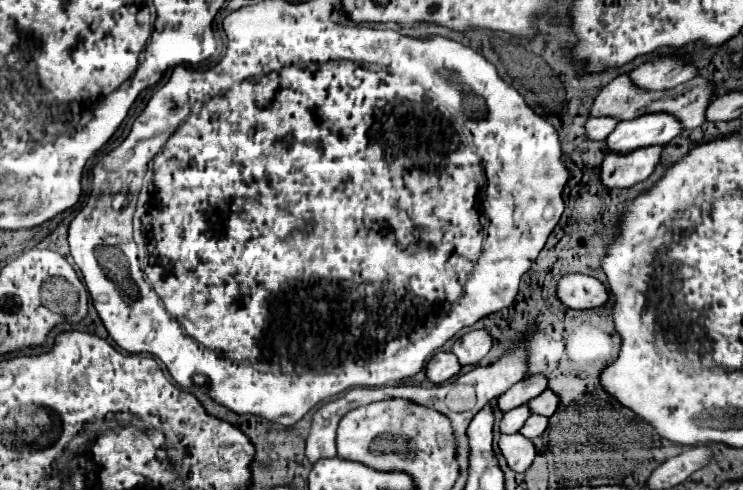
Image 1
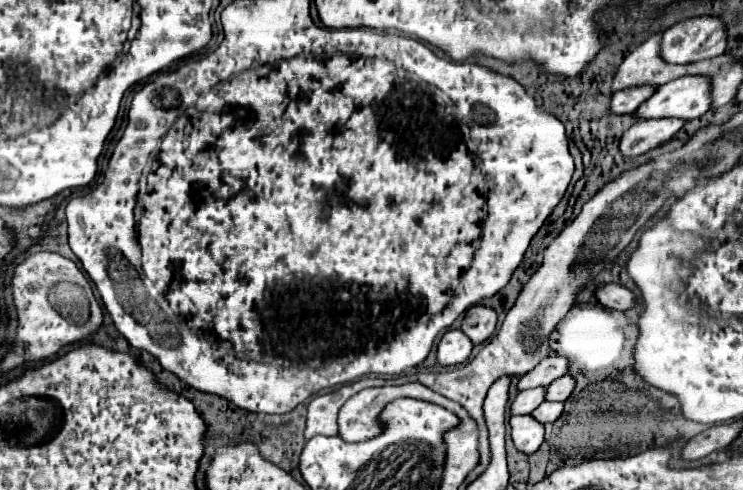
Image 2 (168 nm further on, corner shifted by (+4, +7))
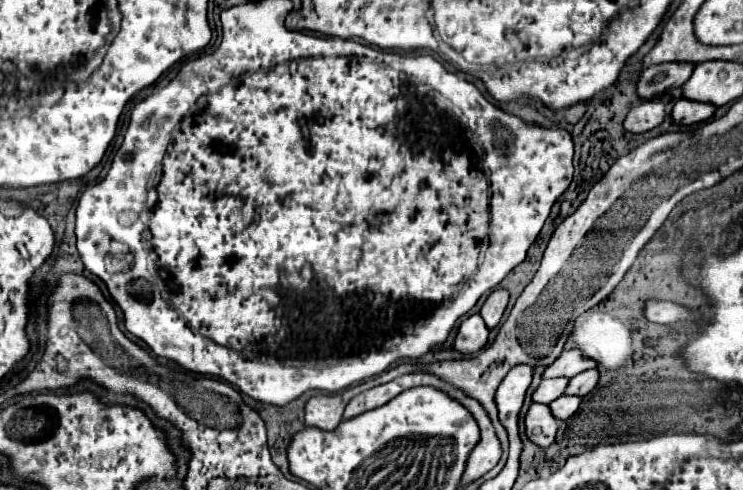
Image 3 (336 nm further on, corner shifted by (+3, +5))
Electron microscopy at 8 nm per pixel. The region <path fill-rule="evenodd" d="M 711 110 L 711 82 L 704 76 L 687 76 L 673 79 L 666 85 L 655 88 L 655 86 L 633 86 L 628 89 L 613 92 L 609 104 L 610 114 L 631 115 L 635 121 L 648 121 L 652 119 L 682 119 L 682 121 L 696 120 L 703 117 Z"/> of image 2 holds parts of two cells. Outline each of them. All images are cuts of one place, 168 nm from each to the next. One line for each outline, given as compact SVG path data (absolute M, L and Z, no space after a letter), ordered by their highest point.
M687 76L673 79L666 85L655 88L655 93L632 112L635 121L652 119L682 119L682 121L696 120L711 110L711 82L704 76Z
M633 86L613 92L609 104L610 114L631 115L644 101L655 93L655 86Z

